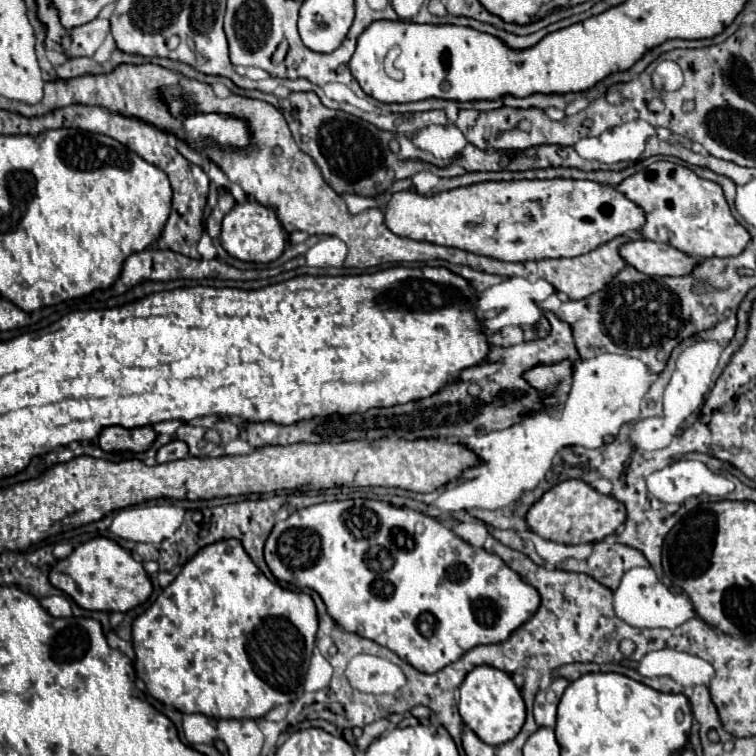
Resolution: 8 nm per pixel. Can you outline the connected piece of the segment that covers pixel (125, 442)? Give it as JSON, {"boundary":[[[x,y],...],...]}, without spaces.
{"boundary":[[[113,425],[101,431],[99,447],[109,453],[119,453],[119,451],[141,453],[153,445],[155,437],[157,435],[151,425],[145,425],[141,429],[121,429],[119,425]]]}

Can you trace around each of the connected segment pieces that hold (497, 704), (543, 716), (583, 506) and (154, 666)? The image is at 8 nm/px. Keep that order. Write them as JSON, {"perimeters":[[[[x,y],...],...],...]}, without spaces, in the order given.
{"perimeters":[[[[489,665],[475,667],[465,677],[459,693],[459,713],[463,717],[463,723],[487,745],[503,745],[521,731],[521,725],[525,723],[525,703],[509,673]]],[[[539,691],[535,695],[535,703],[533,703],[533,715],[539,727],[555,727],[555,703],[547,703],[545,699],[545,691]]],[[[569,479],[557,483],[553,489],[545,491],[543,497],[531,505],[527,513],[527,525],[539,537],[563,545],[579,545],[579,543],[595,543],[615,533],[619,525],[625,521],[625,505],[609,495],[601,495],[589,483],[579,479]]],[[[225,539],[217,541],[213,545],[207,545],[205,549],[199,549],[195,557],[191,557],[181,571],[175,575],[175,579],[159,593],[159,597],[133,621],[133,647],[135,647],[135,673],[139,679],[145,681],[149,693],[179,709],[181,713],[203,713],[215,719],[261,719],[267,711],[271,711],[277,705],[293,703],[303,695],[303,681],[309,669],[309,661],[315,649],[315,633],[317,633],[317,611],[311,595],[297,593],[283,589],[281,585],[269,581],[261,569],[251,561],[251,557],[245,553],[239,539]]]]}

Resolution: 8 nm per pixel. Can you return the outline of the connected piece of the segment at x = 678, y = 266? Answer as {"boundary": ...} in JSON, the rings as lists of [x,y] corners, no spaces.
{"boundary":[[[647,239],[629,241],[621,245],[619,253],[631,267],[645,275],[687,275],[701,261],[669,245]]]}

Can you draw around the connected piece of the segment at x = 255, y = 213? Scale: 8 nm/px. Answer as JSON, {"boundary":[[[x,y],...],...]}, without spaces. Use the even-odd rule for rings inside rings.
{"boundary":[[[245,201],[237,203],[225,217],[223,217],[223,231],[221,231],[221,245],[223,249],[241,259],[241,261],[251,261],[251,263],[269,263],[281,257],[285,249],[285,239],[287,233],[281,227],[277,215],[273,209],[263,207],[257,201]]]}

